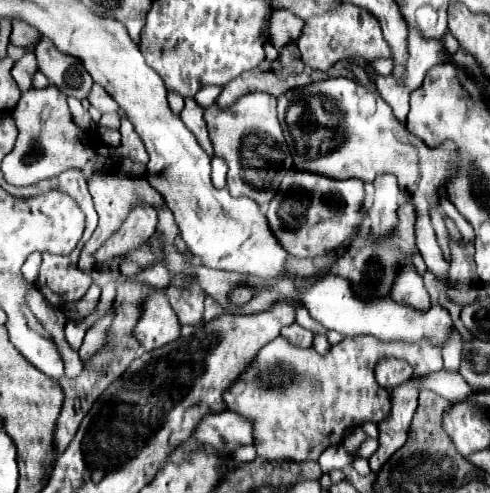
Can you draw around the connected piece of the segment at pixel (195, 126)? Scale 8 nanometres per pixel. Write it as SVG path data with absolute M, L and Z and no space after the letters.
M186 100L186 106L184 110L180 112L180 118L182 122L188 126L188 130L196 136L198 144L204 148L204 152L214 158L214 150L212 150L212 142L210 142L210 136L208 136L208 130L204 126L204 108L198 106L196 100Z

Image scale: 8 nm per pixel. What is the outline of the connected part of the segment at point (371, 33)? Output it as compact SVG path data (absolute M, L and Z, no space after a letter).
M342 3L346 6L332 6L322 16L312 16L306 20L302 36L298 40L298 48L302 60L318 70L328 70L334 62L360 56L364 60L374 58L390 58L390 48L382 36L382 28L376 16L359 16L361 8L352 3Z

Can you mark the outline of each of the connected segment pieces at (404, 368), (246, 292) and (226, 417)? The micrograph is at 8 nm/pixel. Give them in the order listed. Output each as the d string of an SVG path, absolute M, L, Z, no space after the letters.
M380 358L380 362L376 364L376 382L386 390L404 384L412 374L412 366L398 358Z
M245 286L234 290L234 292L230 294L230 299L234 300L236 304L245 304L252 298L253 294L253 290L250 287Z
M228 410L220 414L210 414L198 424L194 438L202 444L216 446L216 450L220 452L236 450L240 446L248 446L254 442L252 422Z

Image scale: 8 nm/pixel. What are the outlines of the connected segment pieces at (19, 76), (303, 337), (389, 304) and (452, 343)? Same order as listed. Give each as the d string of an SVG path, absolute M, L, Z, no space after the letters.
M28 52L26 56L22 56L14 68L12 68L12 76L20 88L20 92L26 92L28 88L32 88L32 76L36 74L38 66L36 66L36 56L32 52Z
M292 324L292 326L288 326L288 328L284 328L282 330L282 336L288 340L288 342L292 342L294 346L300 346L300 348L310 348L312 346L312 340L314 340L314 334L310 332L310 330L306 330L306 328L302 328L300 324Z
M328 274L324 276L320 282L316 282L314 286L310 286L302 298L300 298L302 306L308 308L310 316L314 320L318 320L322 326L326 326L328 330L336 330L342 336L358 336L358 334L372 334L382 342L392 342L392 340L404 340L404 342L416 342L424 336L430 336L434 342L444 344L452 320L450 320L450 312L446 308L442 308L440 304L434 304L426 314L414 312L408 306L402 306L398 302L394 302L392 298L382 298L378 302L366 304L360 302L352 296L352 288L350 282L342 276L336 274Z
M453 327L445 347L442 349L442 356L444 360L443 369L460 370L463 345L464 339L462 335L455 327Z

